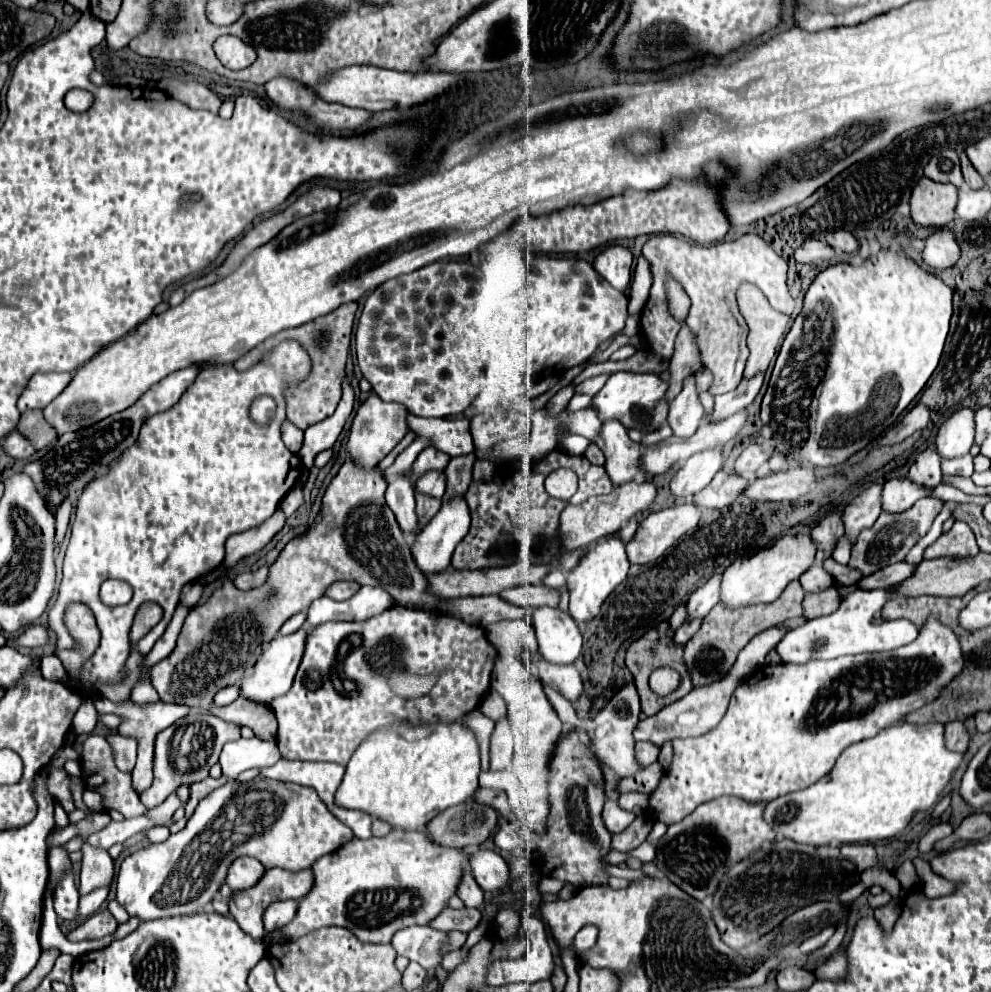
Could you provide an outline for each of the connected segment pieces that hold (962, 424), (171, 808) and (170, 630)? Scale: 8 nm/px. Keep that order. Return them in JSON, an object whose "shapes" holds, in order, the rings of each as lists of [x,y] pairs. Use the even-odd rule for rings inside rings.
{"shapes":[[[[960,408],[942,422],[936,434],[936,450],[942,458],[968,454],[974,442],[974,408]]],[[[170,794],[170,796],[160,804],[160,806],[148,810],[146,814],[152,816],[154,820],[158,820],[158,822],[164,822],[164,820],[172,818],[172,814],[176,812],[176,808],[180,808],[180,804],[182,804],[182,800],[180,800],[176,794]]],[[[182,604],[176,608],[174,618],[172,618],[172,622],[168,624],[168,628],[166,628],[164,636],[158,640],[158,644],[154,644],[152,652],[146,656],[146,662],[144,662],[144,666],[146,666],[146,668],[150,668],[152,664],[160,662],[162,658],[166,658],[166,656],[174,650],[176,638],[178,638],[178,634],[180,634],[182,622],[184,622],[184,618],[186,618],[186,614],[188,614],[188,612],[190,612],[190,608],[182,608]]]]}

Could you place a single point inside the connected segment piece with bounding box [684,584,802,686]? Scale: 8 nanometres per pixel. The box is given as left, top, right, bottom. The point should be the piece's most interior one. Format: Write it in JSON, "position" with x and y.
{"position":[710,654]}

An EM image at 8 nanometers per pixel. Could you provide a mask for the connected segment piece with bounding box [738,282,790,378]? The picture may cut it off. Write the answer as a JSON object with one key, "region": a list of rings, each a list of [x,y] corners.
{"region":[[[744,282],[742,288],[738,288],[738,308],[750,328],[750,334],[748,334],[748,348],[750,348],[750,356],[748,356],[748,362],[746,362],[746,370],[744,370],[744,378],[752,378],[760,372],[764,372],[770,364],[770,360],[774,358],[774,354],[780,350],[782,342],[784,342],[784,336],[786,336],[786,328],[788,328],[788,316],[786,314],[780,314],[776,312],[766,296],[760,292],[760,288],[756,288],[754,284],[748,284]]]}

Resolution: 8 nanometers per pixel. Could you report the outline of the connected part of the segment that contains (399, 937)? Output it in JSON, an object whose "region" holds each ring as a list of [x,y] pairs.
{"region":[[[414,926],[396,932],[390,944],[400,956],[418,962],[426,970],[434,970],[442,962],[440,948],[444,940],[446,932],[438,932],[430,926]]]}

